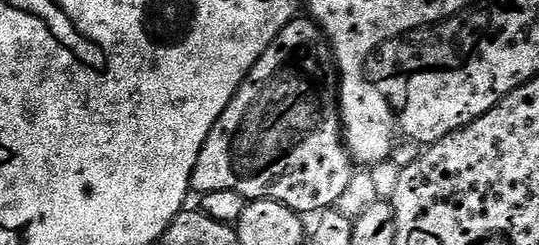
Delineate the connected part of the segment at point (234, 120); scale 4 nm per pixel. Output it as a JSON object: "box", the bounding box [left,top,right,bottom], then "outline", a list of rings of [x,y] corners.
{"box":[192,16,354,215],"outline":[[[297,16],[282,30],[268,45],[268,49],[254,63],[254,67],[248,72],[240,89],[228,106],[222,111],[222,115],[214,123],[202,151],[198,155],[198,163],[192,172],[192,189],[197,194],[203,195],[210,191],[238,191],[238,195],[247,197],[249,201],[277,201],[294,212],[301,215],[319,214],[328,211],[335,206],[338,199],[342,199],[342,191],[350,187],[350,181],[354,174],[354,162],[352,154],[348,152],[348,146],[342,140],[342,120],[340,117],[340,103],[338,100],[338,70],[336,58],[332,56],[332,47],[328,38],[324,36],[323,29],[315,21],[307,16]]]}

